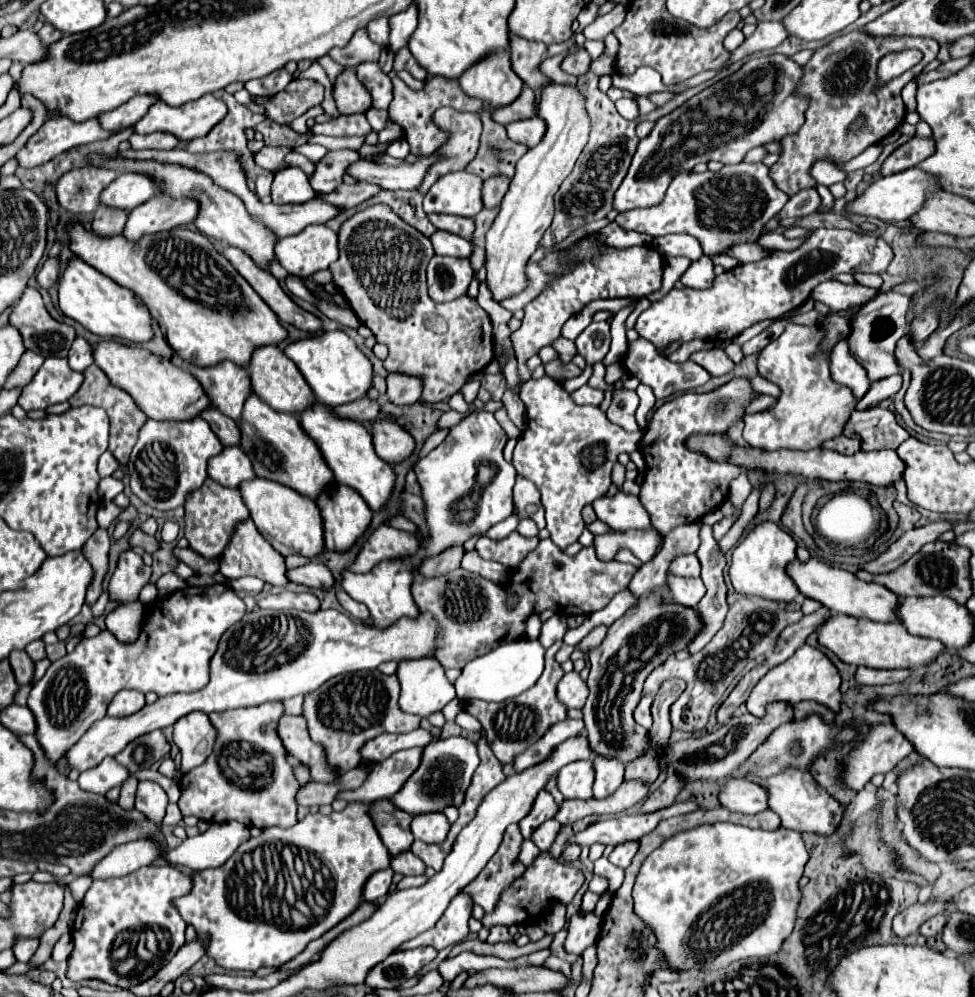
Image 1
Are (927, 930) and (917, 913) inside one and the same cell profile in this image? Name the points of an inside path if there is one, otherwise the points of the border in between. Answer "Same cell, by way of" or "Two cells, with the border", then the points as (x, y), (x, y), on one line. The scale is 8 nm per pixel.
Two cells, with the border (917, 934), (919, 927), (921, 927), (921, 925), (925, 921), (928, 921), (932, 916), (935, 916), (939, 913), (948, 914)

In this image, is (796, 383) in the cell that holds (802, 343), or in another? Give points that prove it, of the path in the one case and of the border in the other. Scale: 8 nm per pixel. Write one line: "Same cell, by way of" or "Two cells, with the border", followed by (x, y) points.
Same cell, by way of (798, 363)

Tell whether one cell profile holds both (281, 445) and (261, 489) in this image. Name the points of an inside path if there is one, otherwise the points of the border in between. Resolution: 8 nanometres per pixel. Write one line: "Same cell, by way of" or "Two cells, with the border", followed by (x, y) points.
Two cells, with the border (257, 477), (283, 484), (295, 490), (298, 494), (316, 501)

